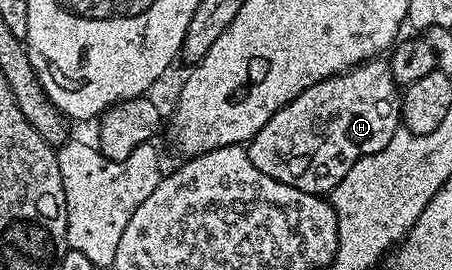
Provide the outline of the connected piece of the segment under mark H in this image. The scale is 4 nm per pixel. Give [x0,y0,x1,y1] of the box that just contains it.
[245,60,400,196]

